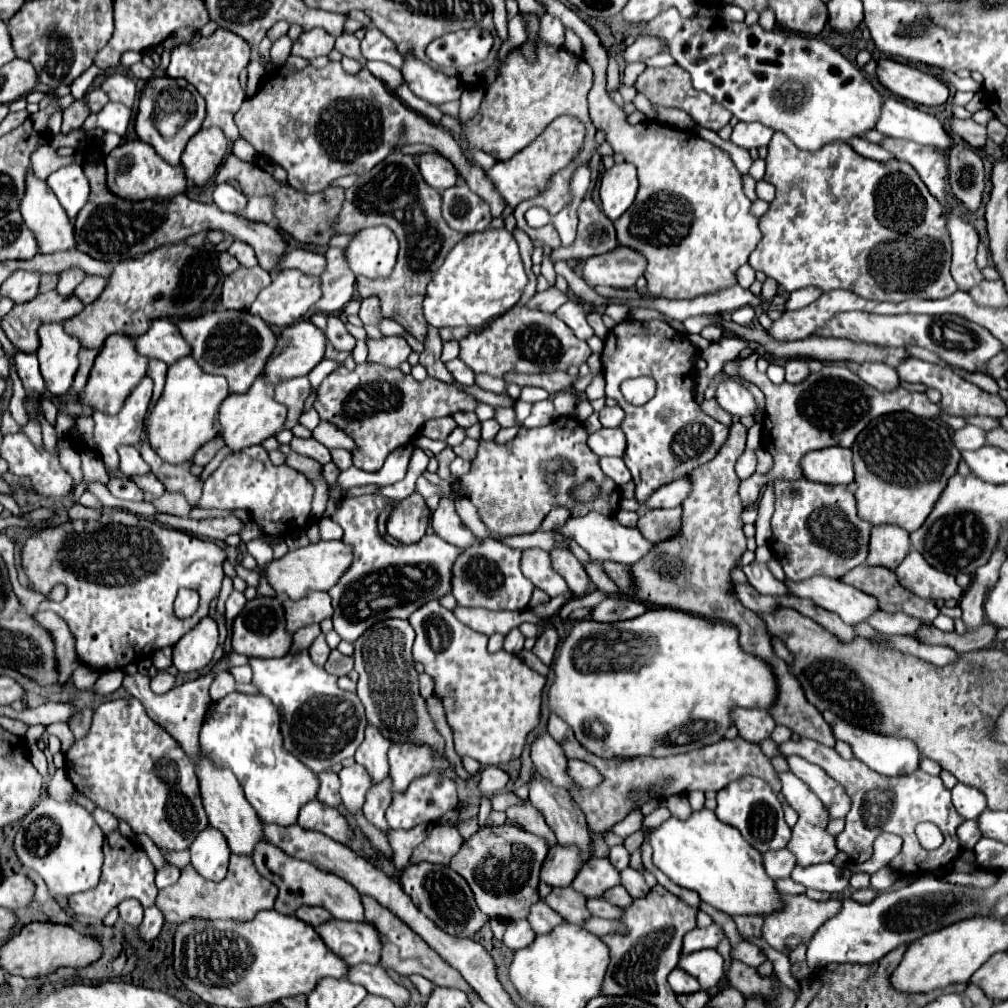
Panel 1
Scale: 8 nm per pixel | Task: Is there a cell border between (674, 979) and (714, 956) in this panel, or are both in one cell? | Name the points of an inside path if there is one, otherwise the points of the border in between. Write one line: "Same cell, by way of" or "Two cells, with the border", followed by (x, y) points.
Two cells, with the border (676, 968), (680, 968), (683, 972), (689, 973), (692, 977), (695, 977), (698, 980), (698, 983), (701, 985), (701, 990)

